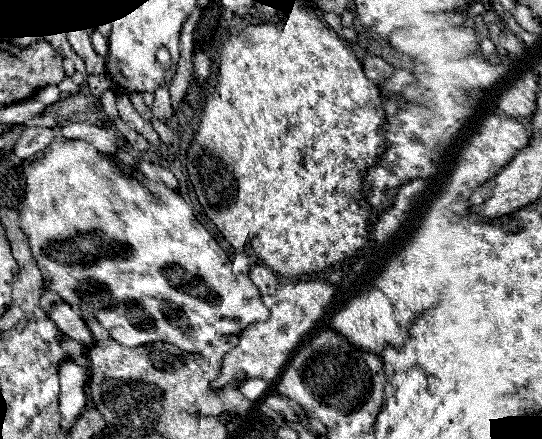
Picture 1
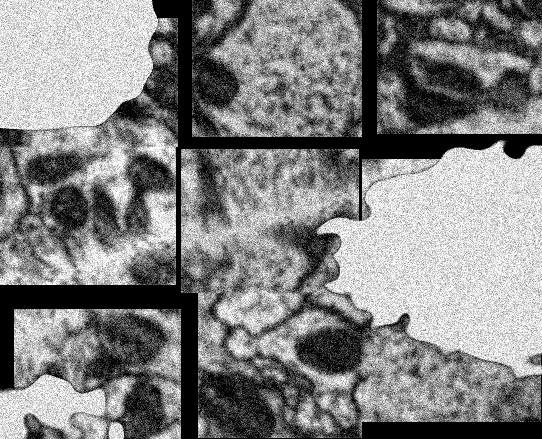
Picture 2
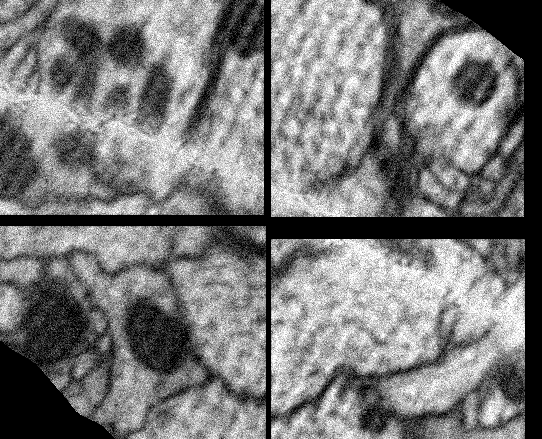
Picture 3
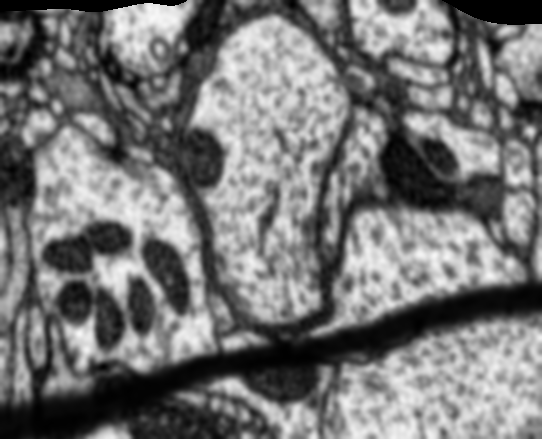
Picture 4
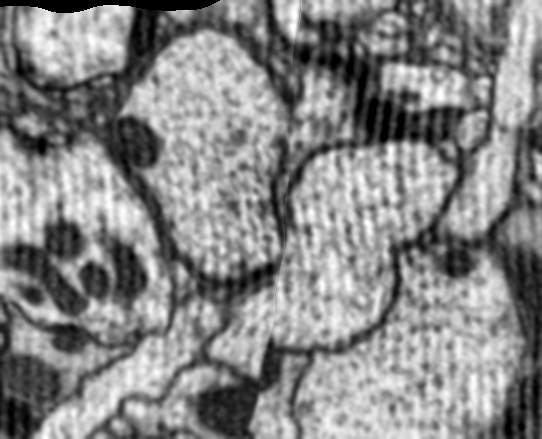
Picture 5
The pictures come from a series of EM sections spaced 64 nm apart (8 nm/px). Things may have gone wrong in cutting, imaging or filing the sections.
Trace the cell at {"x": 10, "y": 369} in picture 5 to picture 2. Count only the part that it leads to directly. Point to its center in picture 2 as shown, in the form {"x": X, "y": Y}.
{"x": 159, "y": 328}

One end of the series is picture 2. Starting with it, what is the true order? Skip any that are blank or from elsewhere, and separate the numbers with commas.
2, 1, 4, 3, 5

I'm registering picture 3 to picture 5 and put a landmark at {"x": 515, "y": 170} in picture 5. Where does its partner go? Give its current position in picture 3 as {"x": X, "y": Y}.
{"x": 472, "y": 391}

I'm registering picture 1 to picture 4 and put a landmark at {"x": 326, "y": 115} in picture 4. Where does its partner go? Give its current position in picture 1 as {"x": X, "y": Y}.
{"x": 352, "y": 111}

